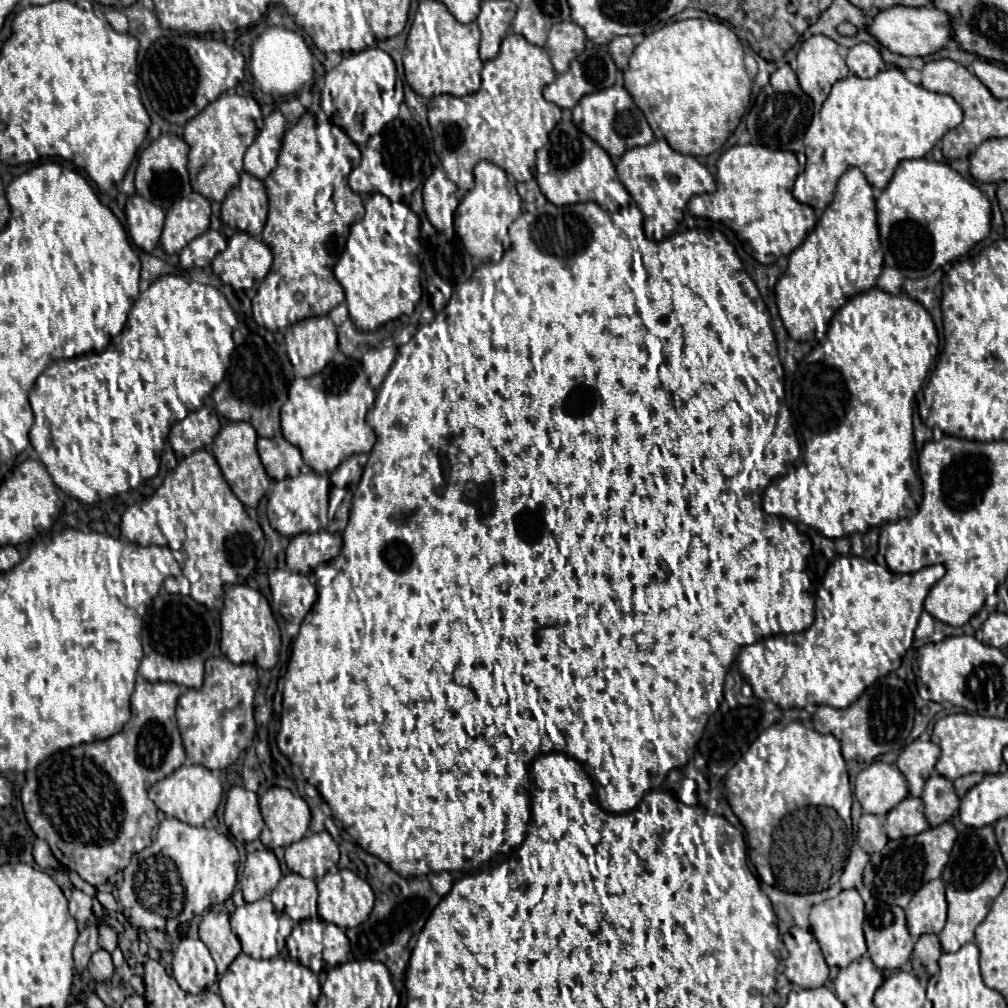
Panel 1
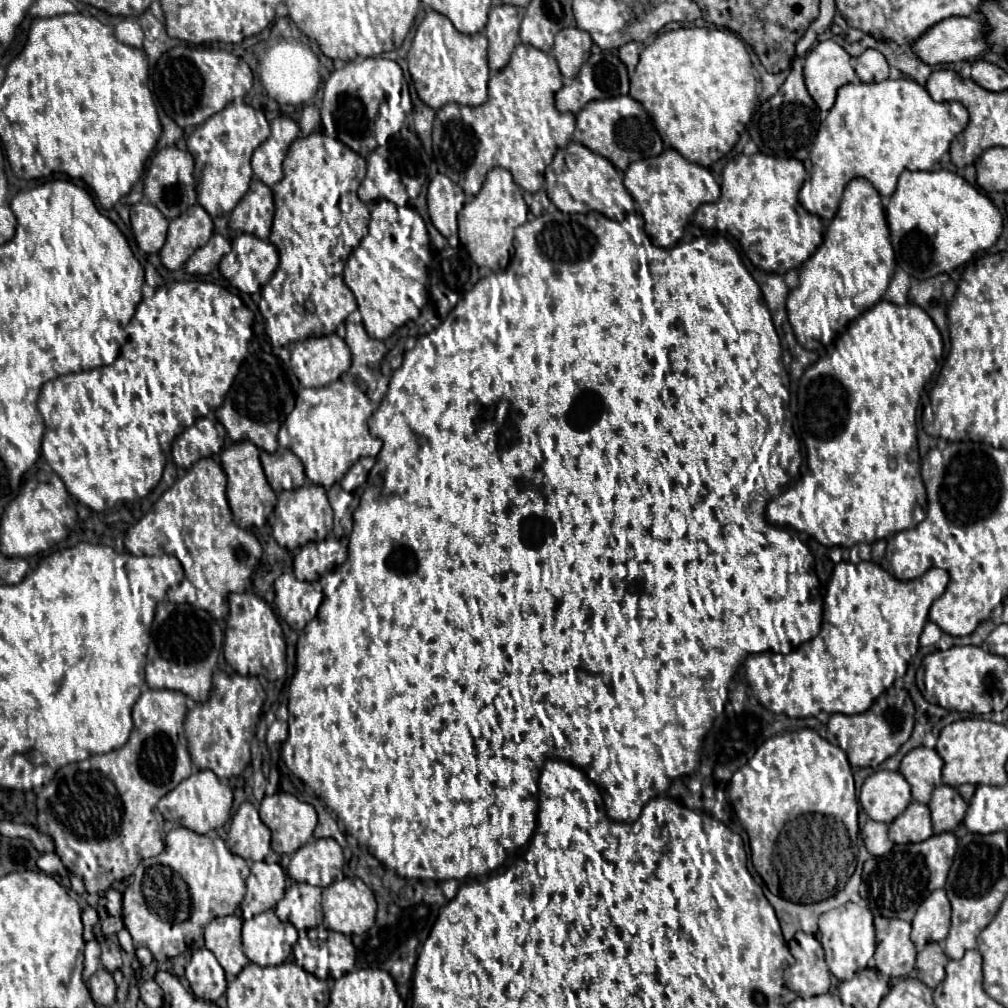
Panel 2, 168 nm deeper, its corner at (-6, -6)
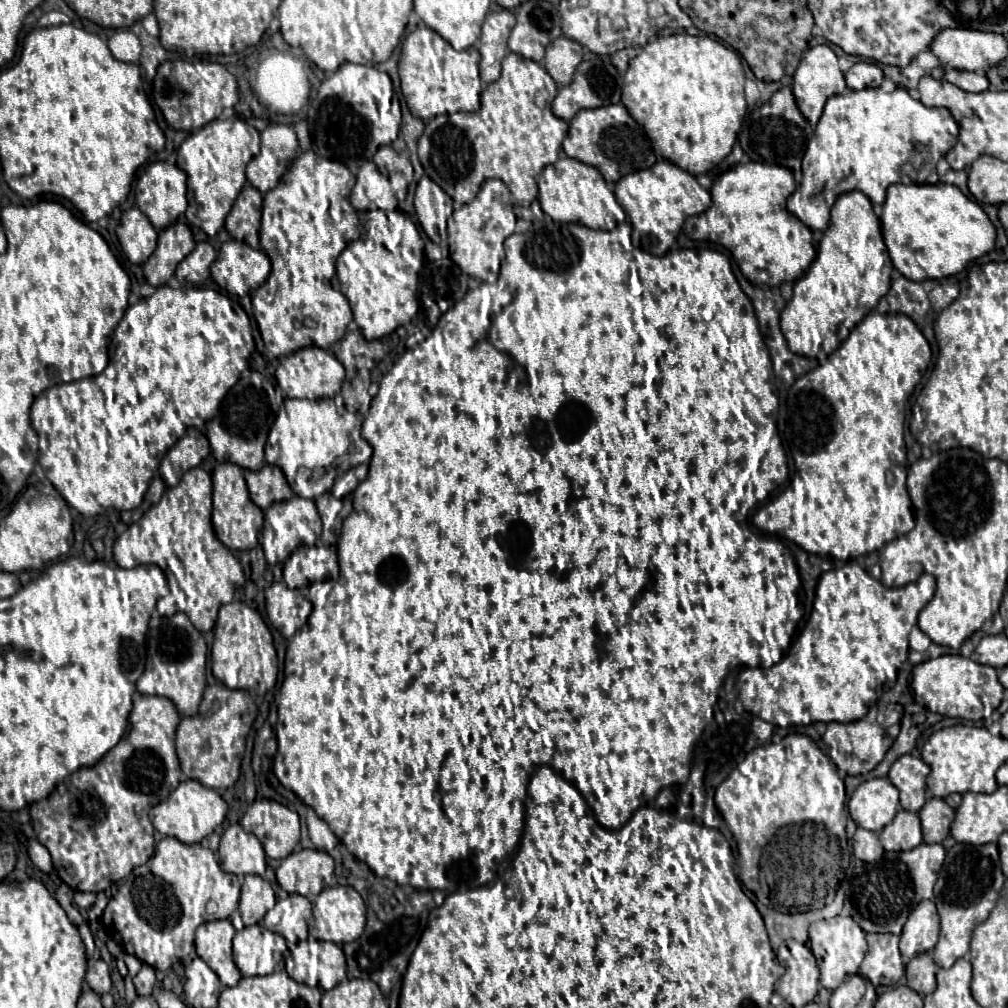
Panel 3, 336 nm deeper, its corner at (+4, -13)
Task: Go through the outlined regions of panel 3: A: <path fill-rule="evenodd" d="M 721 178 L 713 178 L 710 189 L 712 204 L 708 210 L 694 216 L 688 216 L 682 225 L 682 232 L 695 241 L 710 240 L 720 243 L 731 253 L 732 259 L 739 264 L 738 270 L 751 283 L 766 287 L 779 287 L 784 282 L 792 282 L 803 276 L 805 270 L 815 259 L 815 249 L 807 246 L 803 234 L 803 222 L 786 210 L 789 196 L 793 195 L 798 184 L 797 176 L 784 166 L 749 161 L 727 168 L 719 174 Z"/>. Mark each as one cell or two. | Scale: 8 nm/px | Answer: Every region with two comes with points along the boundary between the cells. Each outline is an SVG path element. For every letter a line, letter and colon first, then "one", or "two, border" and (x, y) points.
A: one

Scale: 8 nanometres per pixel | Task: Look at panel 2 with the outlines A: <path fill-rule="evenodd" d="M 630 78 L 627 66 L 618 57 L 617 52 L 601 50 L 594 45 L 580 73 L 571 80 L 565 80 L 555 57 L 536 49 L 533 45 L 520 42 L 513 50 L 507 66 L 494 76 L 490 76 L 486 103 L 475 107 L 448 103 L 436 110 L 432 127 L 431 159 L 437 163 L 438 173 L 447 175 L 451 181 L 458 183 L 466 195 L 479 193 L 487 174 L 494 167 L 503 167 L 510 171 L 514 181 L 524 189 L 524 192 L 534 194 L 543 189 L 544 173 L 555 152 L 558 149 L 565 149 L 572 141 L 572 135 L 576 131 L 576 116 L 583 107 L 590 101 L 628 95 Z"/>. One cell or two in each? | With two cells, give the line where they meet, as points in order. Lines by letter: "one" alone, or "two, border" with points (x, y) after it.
A: two, border (565, 80), (554, 95), (554, 105), (560, 111), (568, 111), (575, 116)

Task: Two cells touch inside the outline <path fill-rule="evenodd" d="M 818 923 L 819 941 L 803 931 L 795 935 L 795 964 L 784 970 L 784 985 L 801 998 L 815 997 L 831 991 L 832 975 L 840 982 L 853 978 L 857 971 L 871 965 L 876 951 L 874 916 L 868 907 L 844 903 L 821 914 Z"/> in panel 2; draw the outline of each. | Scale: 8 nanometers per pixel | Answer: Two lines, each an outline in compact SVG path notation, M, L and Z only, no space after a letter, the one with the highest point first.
M844 903L836 909L821 914L818 923L818 940L824 949L829 972L840 982L853 978L857 971L862 971L871 965L876 951L876 931L874 916L868 907Z
M803 931L795 935L795 943L795 964L785 968L784 985L801 998L831 991L832 973L829 972L821 943Z

